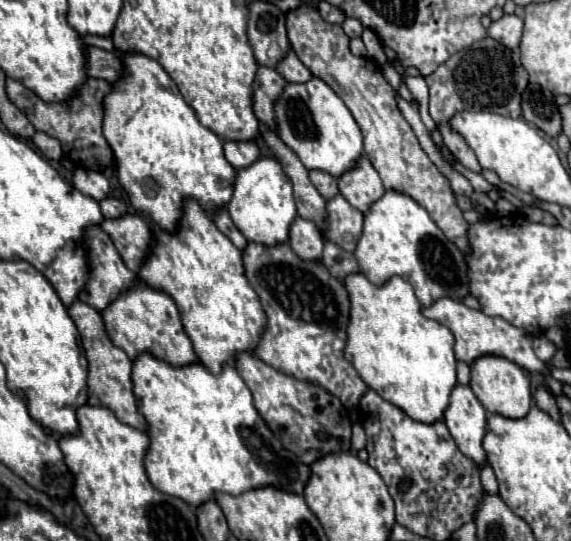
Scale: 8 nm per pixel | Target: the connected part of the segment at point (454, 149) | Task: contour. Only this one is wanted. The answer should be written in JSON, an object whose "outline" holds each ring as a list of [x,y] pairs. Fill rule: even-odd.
{"outline":[[[439,123],[437,129],[439,129],[439,133],[441,133],[441,137],[443,137],[445,145],[447,145],[447,149],[449,149],[467,169],[479,173],[479,171],[481,171],[481,165],[479,165],[475,153],[473,153],[473,151],[469,149],[469,145],[465,143],[465,139],[463,139],[457,131],[453,131],[449,123]]]}

